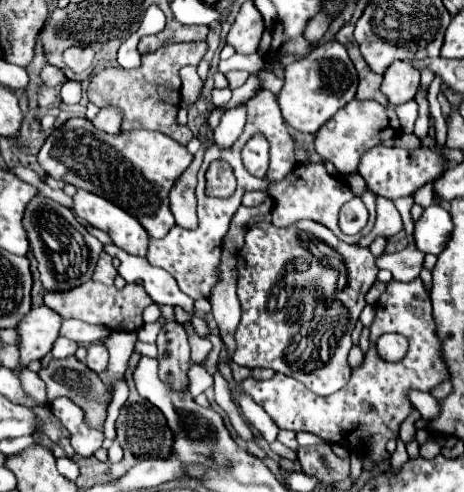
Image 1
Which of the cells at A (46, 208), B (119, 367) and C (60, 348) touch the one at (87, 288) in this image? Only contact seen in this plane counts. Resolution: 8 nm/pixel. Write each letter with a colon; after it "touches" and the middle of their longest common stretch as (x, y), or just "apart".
A: touches (79, 284)
B: touches (123, 330)
C: apart

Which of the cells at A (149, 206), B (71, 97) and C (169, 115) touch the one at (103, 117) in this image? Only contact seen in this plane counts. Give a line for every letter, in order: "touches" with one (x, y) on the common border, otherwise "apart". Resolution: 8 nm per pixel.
A: touches (103, 130)
B: apart
C: touches (115, 107)

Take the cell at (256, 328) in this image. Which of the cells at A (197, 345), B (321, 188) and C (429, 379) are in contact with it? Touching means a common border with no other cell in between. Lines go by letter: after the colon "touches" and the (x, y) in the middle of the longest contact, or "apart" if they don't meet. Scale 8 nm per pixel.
A: apart
B: touches (320, 224)
C: touches (309, 388)

